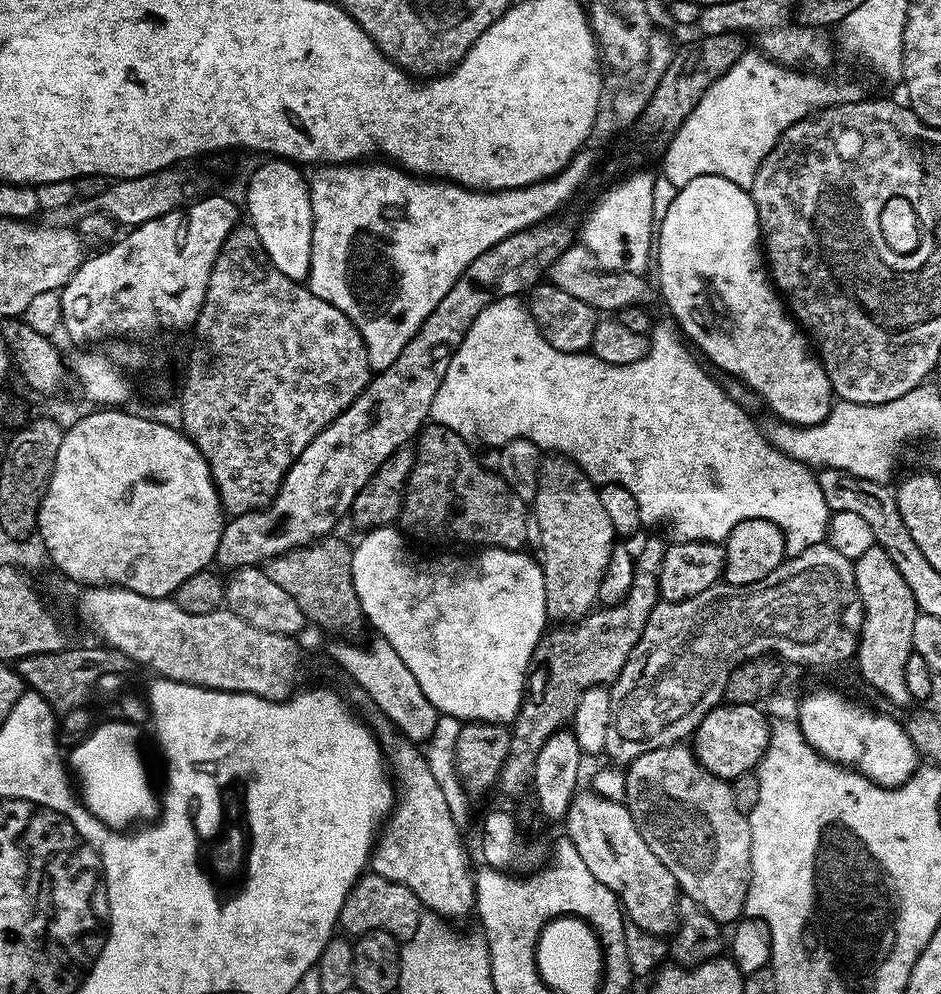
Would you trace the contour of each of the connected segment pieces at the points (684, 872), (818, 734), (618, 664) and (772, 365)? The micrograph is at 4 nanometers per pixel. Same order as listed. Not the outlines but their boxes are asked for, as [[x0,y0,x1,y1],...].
[[623,742,752,926],[794,688,922,788],[499,536,665,796],[654,176,834,425]]

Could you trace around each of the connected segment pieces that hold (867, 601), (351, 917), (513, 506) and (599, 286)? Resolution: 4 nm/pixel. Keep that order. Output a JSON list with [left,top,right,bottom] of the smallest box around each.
[[854,546,918,704],[338,874,423,940],[399,423,530,551],[547,243,648,314]]

